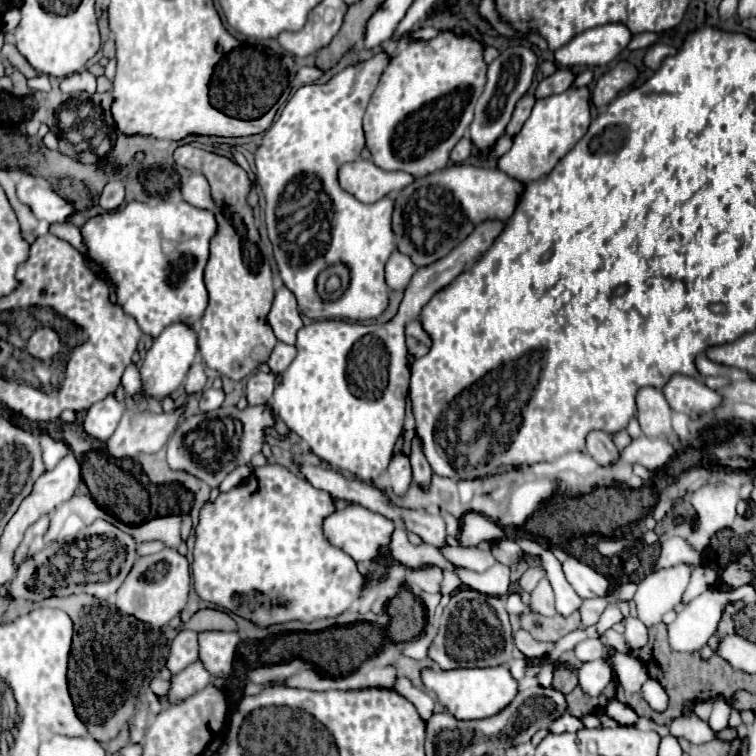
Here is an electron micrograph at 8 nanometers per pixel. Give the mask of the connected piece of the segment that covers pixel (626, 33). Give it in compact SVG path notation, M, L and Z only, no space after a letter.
M602 24L590 28L562 46L554 56L562 68L574 66L604 66L612 62L632 40L630 28L626 24Z

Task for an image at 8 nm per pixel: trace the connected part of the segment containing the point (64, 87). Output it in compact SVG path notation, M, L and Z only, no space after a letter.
M88 70L86 72L76 72L76 74L72 74L72 76L68 76L60 82L60 90L64 94L72 94L72 92L94 94L96 92L96 76L90 74Z

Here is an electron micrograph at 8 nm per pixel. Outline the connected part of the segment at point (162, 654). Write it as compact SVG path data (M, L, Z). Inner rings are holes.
M72 594L72 596L60 596L60 598L52 596L52 600L56 608L62 608L64 612L68 612L74 622L74 640L72 640L74 662L70 662L70 670L68 670L68 688L70 688L70 696L72 696L76 714L78 718L82 718L82 722L86 724L94 740L110 742L126 726L130 716L134 716L138 700L148 692L150 680L156 678L158 672L166 666L168 638L162 628L152 628L136 620L134 616L126 616L124 612L118 612L118 608L108 602L104 606L102 600L90 594Z

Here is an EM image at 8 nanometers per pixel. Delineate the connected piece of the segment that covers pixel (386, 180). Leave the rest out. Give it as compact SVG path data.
M372 160L348 162L338 172L340 186L360 202L376 202L384 196L400 192L414 178L408 172L386 172Z

